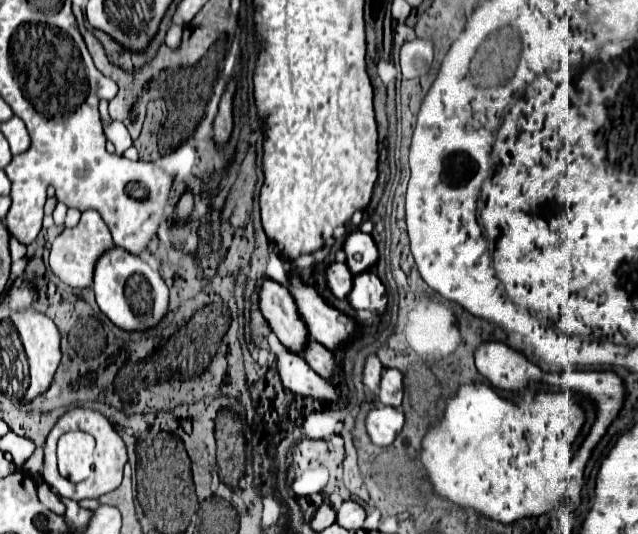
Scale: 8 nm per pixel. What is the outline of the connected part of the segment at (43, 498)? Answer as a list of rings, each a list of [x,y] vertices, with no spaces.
[[[41,482],[39,486],[37,486],[37,496],[39,496],[39,502],[43,504],[43,506],[47,506],[51,512],[55,512],[55,514],[59,514],[59,516],[63,516],[65,514],[65,506],[59,502],[59,496],[45,484],[45,482]]]

